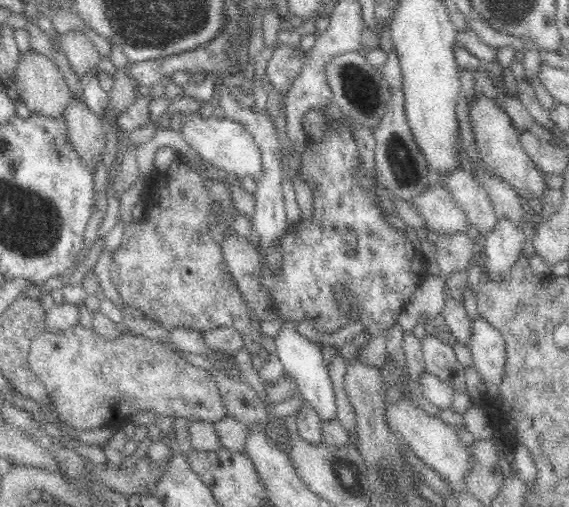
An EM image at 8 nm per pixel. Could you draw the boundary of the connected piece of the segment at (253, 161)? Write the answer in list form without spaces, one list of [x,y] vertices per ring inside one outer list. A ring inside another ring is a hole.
[[[203,112],[178,114],[181,124],[176,133],[199,155],[206,163],[225,172],[228,176],[238,176],[240,179],[253,177],[255,181],[262,176],[260,152],[254,138],[239,122],[228,119],[207,117]]]

